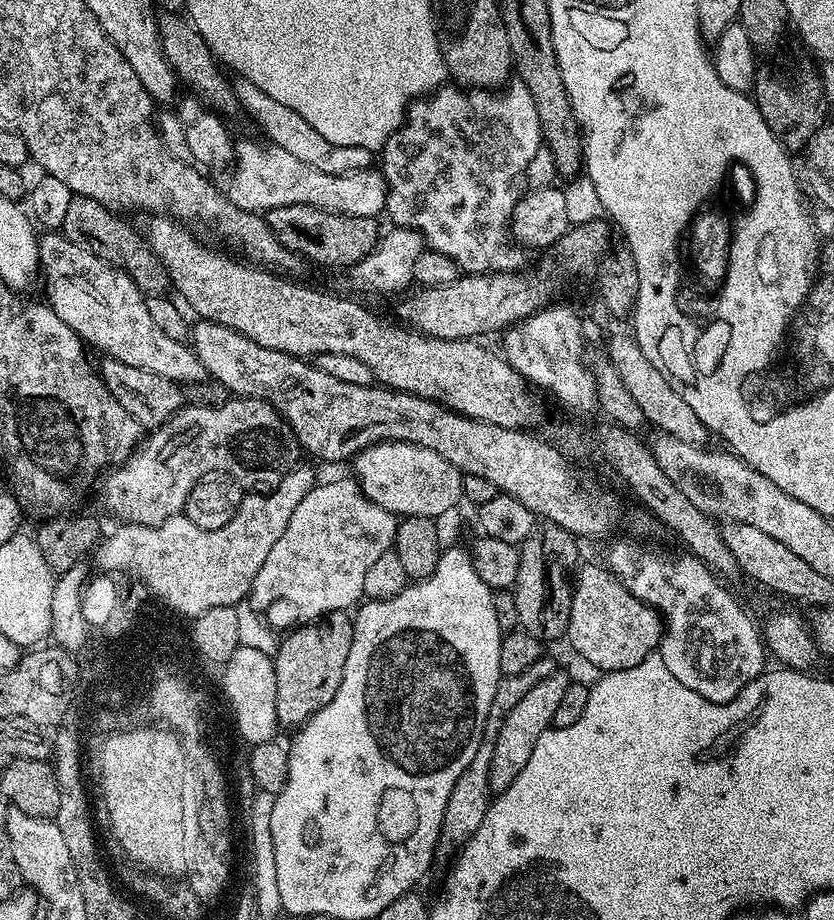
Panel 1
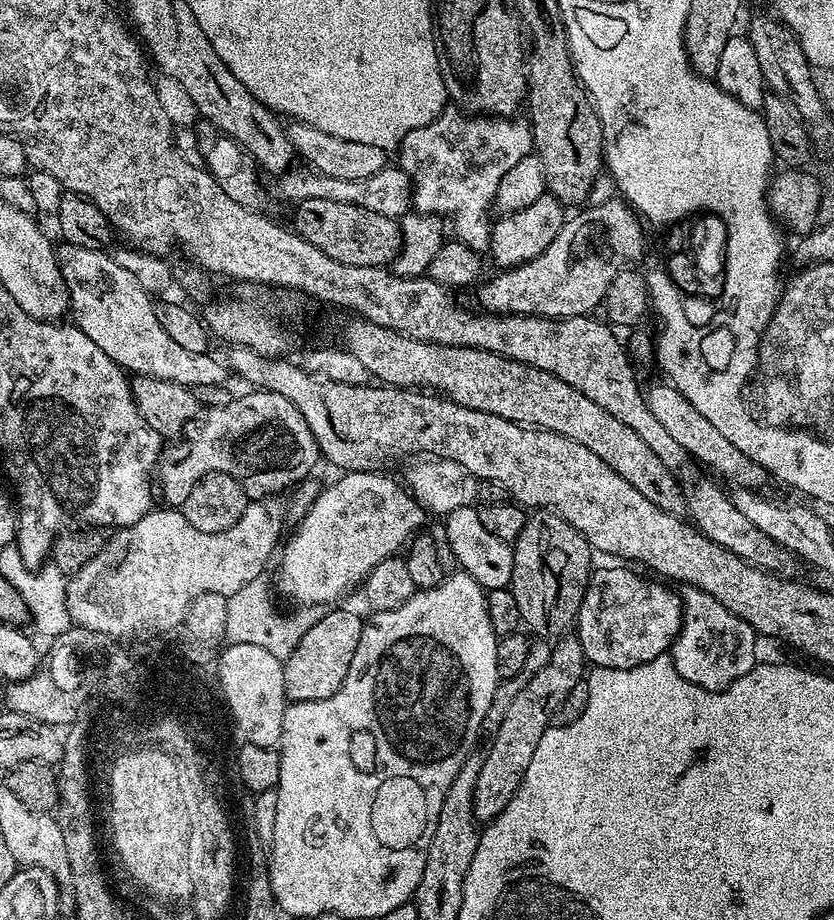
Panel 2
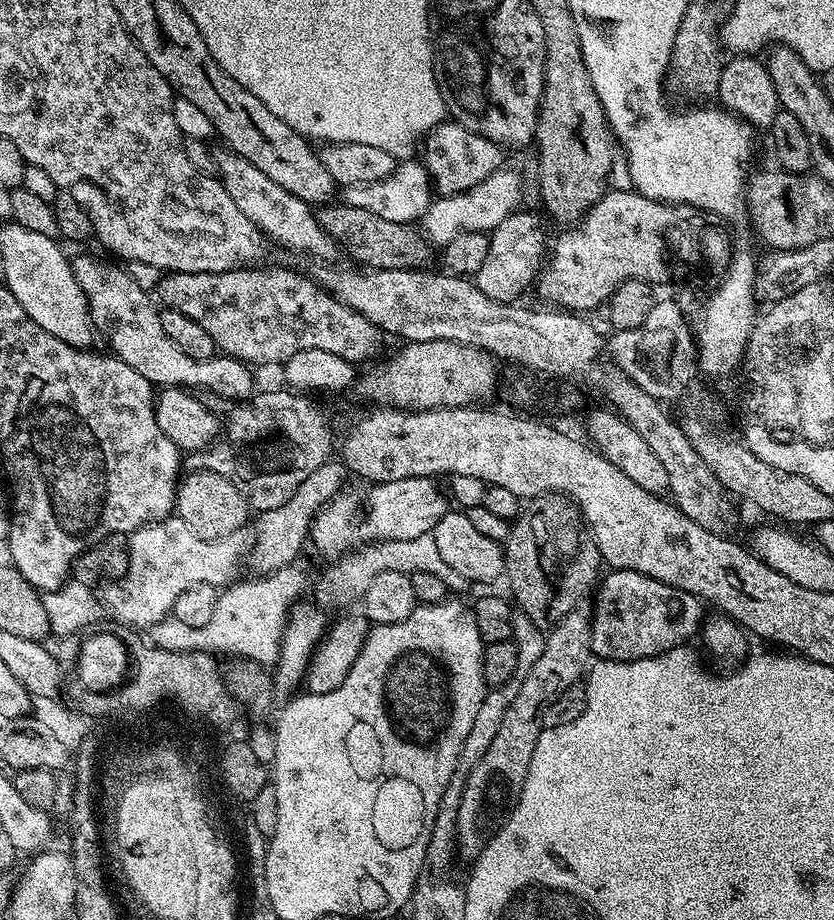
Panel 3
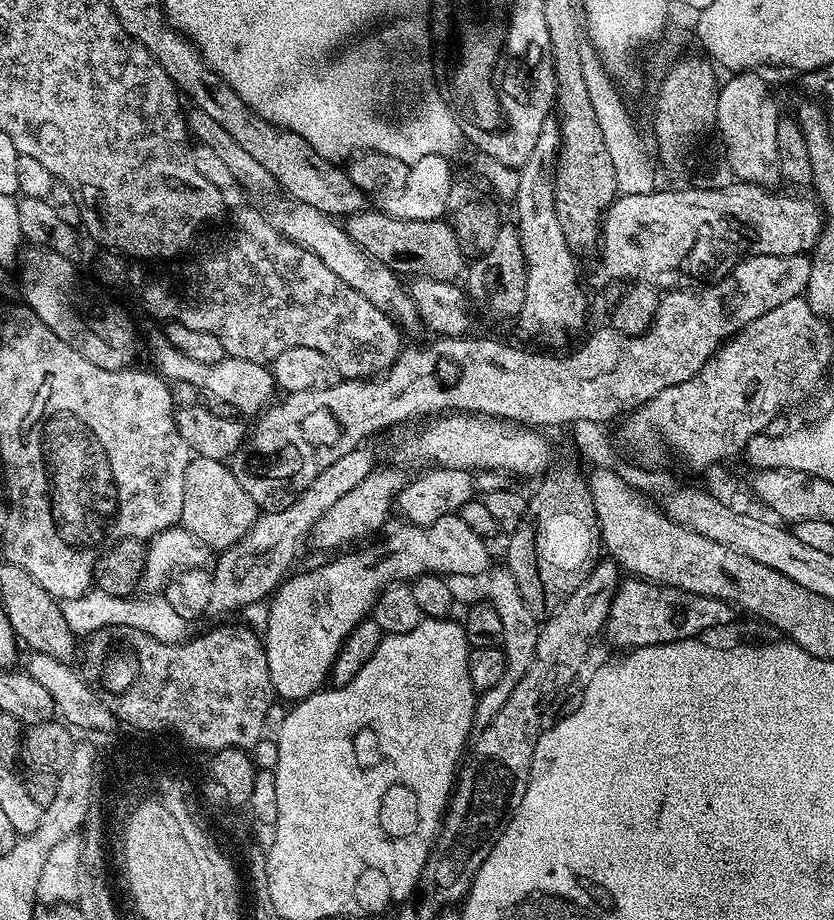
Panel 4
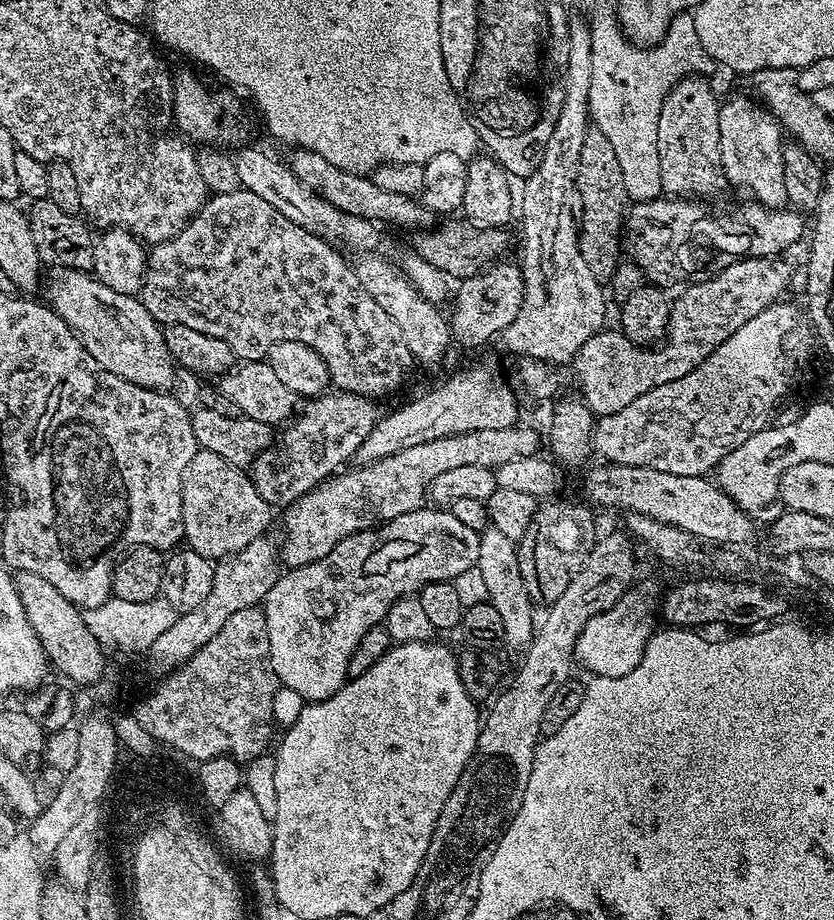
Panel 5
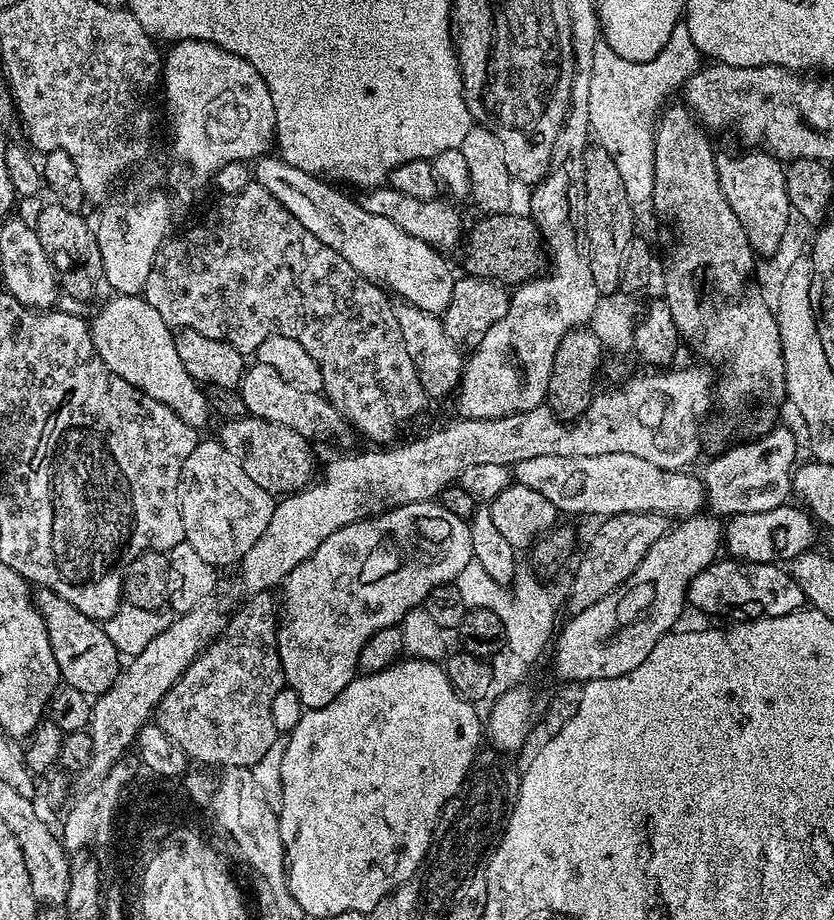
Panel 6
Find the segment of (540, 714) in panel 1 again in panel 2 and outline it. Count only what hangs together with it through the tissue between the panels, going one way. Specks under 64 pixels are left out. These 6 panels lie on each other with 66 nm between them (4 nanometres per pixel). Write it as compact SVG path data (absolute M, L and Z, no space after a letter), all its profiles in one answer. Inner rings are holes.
M560 638L555 641L546 666L542 666L542 670L538 670L538 674L526 682L525 688L518 690L514 702L510 702L510 710L506 710L506 718L502 718L498 726L498 734L494 734L487 745L478 783L474 785L474 814L477 821L490 822L502 814L502 810L506 810L526 774L526 766L530 766L530 758L534 758L534 750L542 734L552 724L552 712L566 702L566 694L581 683L585 672L586 661L580 641Z

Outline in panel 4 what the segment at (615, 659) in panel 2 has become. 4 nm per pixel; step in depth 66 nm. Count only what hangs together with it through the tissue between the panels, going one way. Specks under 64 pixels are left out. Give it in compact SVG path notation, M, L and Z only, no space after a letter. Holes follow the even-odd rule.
M624 578L616 587L616 593L612 599L608 622L606 625L606 637L612 644L624 648L620 650L631 650L634 648L645 648L655 644L665 644L675 640L686 640L699 637L700 632L707 628L716 628L719 624L728 624L732 620L733 605L726 600L710 598L709 596L696 596L681 588L671 588L669 584L653 584L650 580L643 578Z

